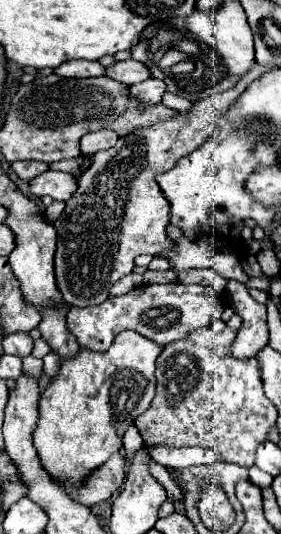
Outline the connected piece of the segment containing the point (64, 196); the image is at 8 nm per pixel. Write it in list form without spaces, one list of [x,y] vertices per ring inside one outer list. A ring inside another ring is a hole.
[[[44,171],[38,177],[34,177],[30,183],[30,193],[34,197],[50,195],[56,201],[68,201],[72,193],[76,191],[76,181],[74,175],[70,173],[60,173],[60,171]]]

